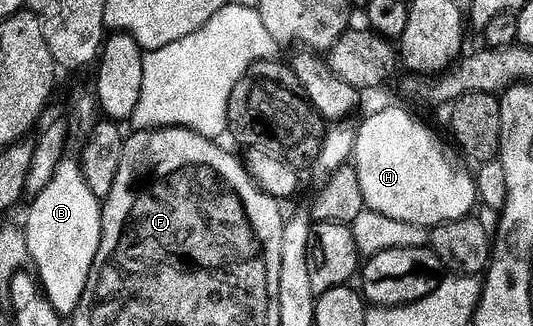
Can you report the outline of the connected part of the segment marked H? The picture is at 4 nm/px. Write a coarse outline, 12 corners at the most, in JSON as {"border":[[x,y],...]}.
{"border":[[404,108],[358,124],[367,211],[431,230],[467,220],[477,181]]}

